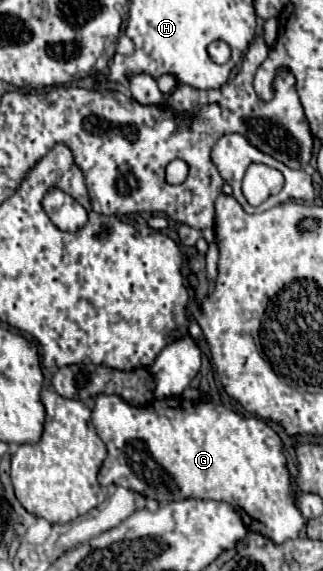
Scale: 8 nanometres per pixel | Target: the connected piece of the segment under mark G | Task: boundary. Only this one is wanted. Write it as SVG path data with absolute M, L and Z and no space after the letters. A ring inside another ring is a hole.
M105 394L97 396L91 422L109 452L99 471L99 484L115 484L135 490L159 504L187 498L227 502L235 508L235 512L239 512L243 524L251 532L267 536L277 546L299 536L305 518L297 508L297 496L291 488L291 474L281 452L281 438L267 422L253 416L245 420L223 404L165 398L153 400L147 406L129 406L123 398Z

